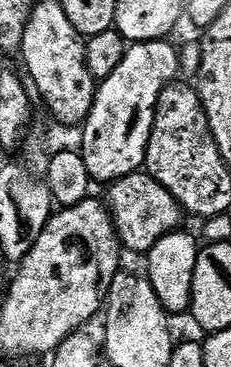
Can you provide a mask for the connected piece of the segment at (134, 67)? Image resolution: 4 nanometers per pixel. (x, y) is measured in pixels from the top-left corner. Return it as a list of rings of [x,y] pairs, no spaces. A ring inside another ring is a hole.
[[[171,40],[138,41],[125,48],[123,59],[106,80],[99,82],[91,111],[82,125],[82,147],[79,148],[86,171],[93,182],[108,185],[141,170],[147,162],[149,137],[152,134],[153,120],[156,118],[156,105],[161,91],[175,82],[180,67],[180,57]]]

